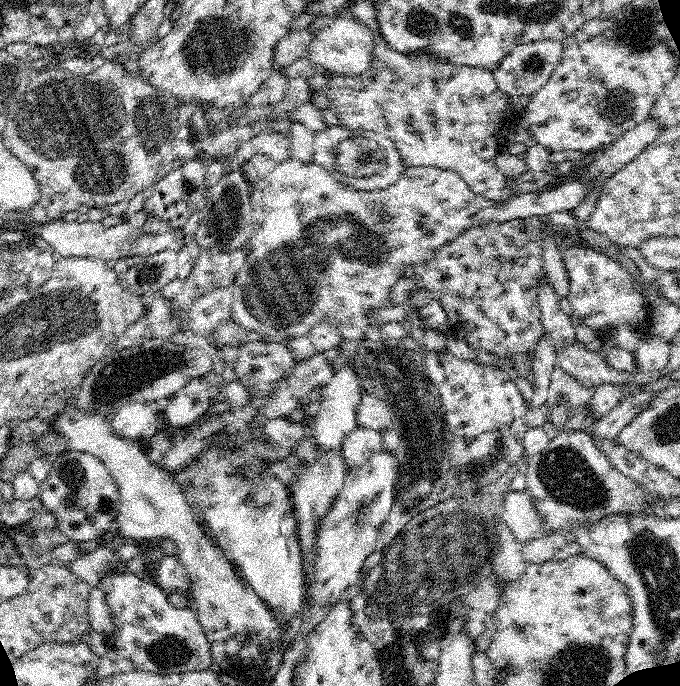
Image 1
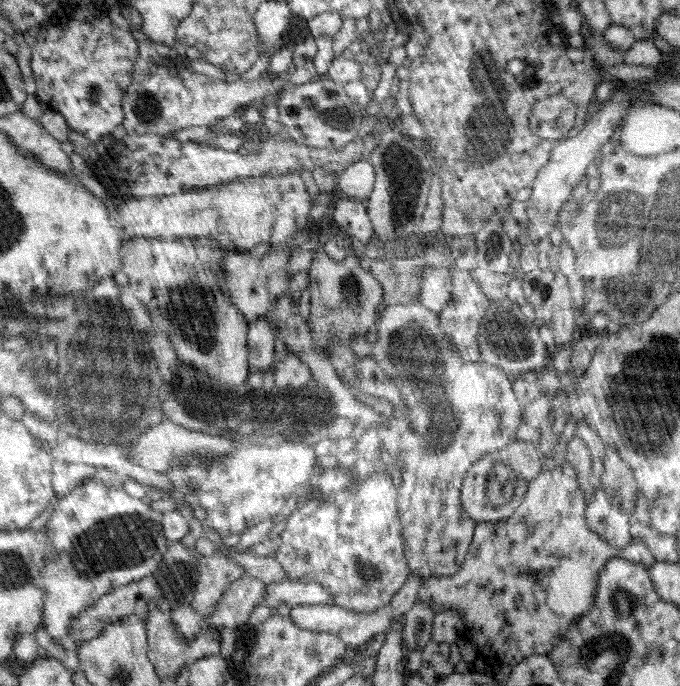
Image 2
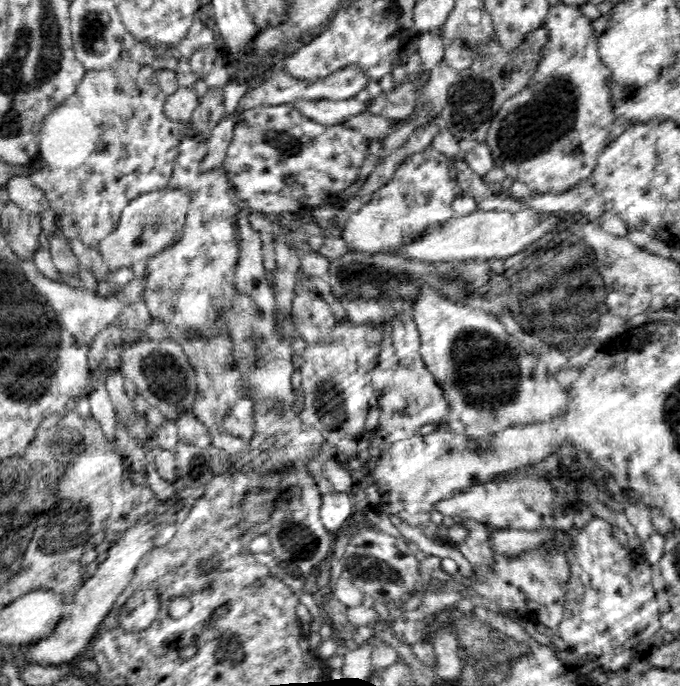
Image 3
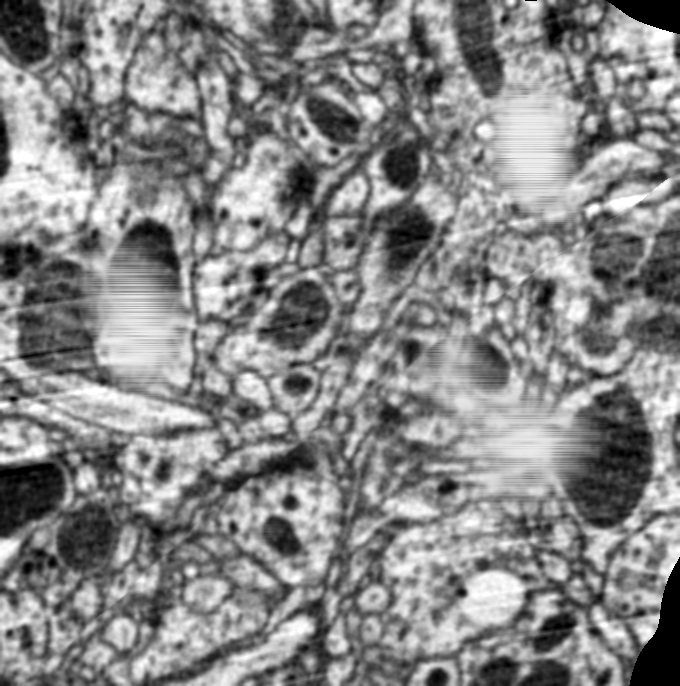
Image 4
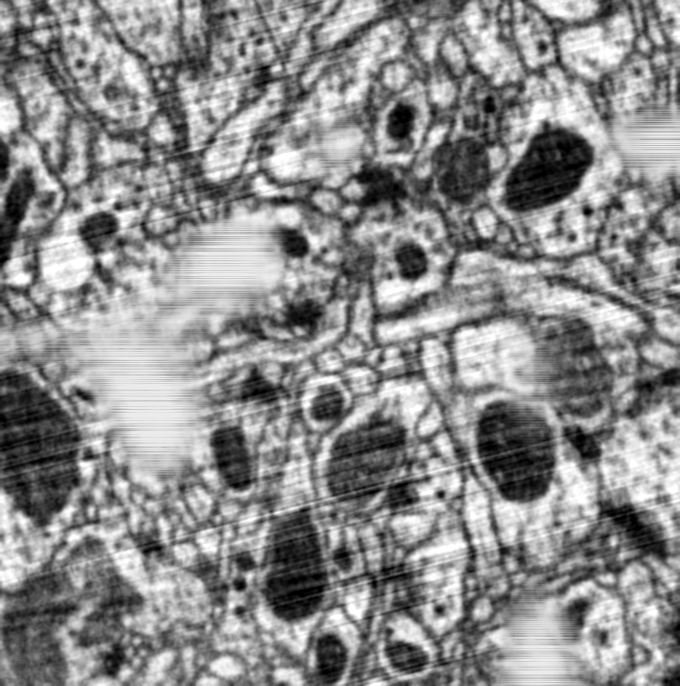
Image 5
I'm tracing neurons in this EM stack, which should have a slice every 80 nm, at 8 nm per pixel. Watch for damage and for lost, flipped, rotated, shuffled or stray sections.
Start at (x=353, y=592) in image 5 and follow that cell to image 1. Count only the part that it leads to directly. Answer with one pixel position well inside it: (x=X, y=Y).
(x=135, y=421)

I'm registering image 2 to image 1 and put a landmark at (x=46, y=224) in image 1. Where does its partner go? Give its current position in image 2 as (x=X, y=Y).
(x=591, y=146)

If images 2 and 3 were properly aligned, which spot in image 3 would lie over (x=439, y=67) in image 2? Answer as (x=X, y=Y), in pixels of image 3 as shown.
(x=271, y=628)

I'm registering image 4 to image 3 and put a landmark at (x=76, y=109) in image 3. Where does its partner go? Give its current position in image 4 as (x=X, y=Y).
(x=473, y=623)

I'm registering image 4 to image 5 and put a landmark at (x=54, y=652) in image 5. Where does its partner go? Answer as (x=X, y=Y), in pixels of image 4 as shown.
(x=672, y=245)

